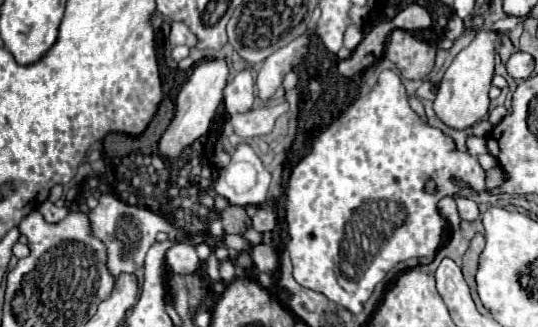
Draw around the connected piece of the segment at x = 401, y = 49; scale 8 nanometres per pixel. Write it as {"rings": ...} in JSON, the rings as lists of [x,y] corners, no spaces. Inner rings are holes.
{"rings":[[[395,30],[389,38],[385,58],[389,58],[403,78],[425,80],[435,66],[435,44],[417,40],[412,33]]]}

